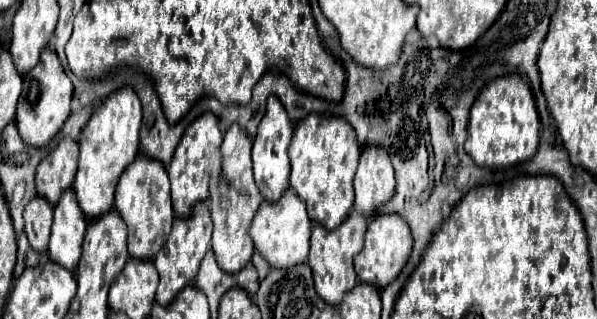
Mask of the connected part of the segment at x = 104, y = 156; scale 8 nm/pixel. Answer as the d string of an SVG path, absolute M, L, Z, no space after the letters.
M123 86L109 94L103 104L91 114L87 126L79 138L79 172L73 182L73 190L79 200L79 208L89 218L101 216L113 208L115 186L125 166L131 164L139 148L141 128L141 102L131 86Z

